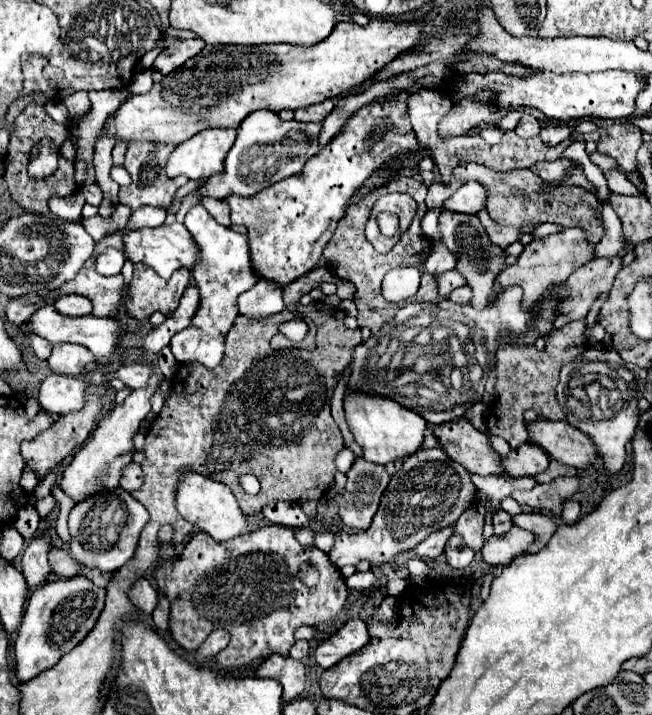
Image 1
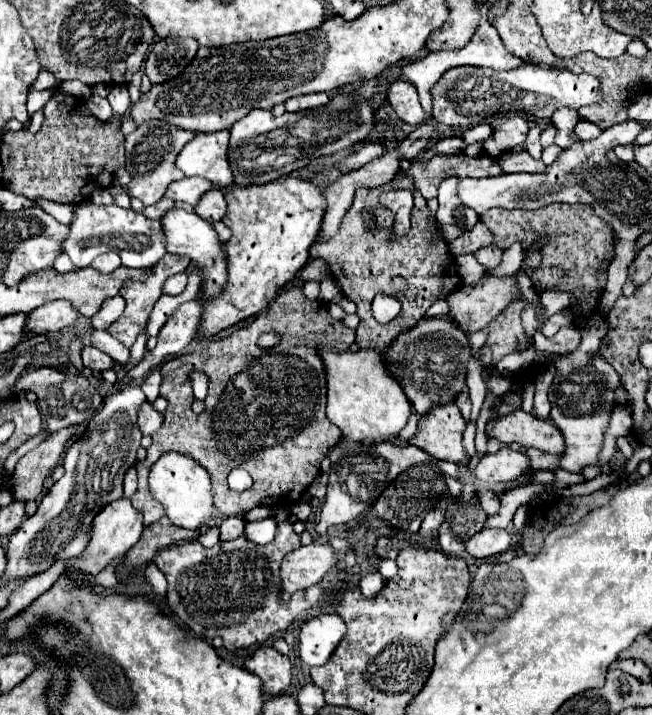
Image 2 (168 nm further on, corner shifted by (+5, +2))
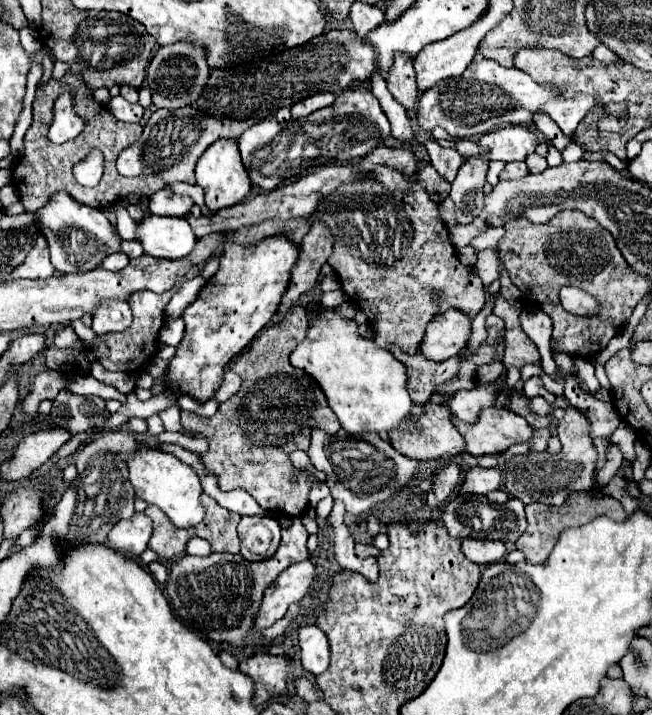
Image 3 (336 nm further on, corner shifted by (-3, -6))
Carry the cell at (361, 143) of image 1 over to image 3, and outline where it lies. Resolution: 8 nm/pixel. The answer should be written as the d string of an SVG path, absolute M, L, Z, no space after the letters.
M278 236L264 238L248 248L242 248L232 238L224 242L220 270L204 284L198 298L182 314L186 330L176 354L168 360L166 388L176 396L190 396L202 404L214 398L224 380L226 364L274 318L298 254L300 250L288 238Z

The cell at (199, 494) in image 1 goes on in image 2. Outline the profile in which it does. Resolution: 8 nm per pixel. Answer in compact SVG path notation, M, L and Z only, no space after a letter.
M168 452L158 458L158 462L150 468L150 492L164 506L166 516L182 528L202 530L208 526L208 520L214 512L214 496L210 486L208 472L188 456Z

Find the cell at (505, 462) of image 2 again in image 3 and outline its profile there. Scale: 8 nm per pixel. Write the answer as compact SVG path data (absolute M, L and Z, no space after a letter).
M474 466L466 472L466 478L460 486L460 494L488 494L496 490L500 482L502 482L502 472L498 468Z

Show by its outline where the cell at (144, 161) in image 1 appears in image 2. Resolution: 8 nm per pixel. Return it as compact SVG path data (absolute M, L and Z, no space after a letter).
M146 122L142 126L138 126L132 134L126 136L126 170L130 172L132 180L128 184L128 196L130 198L138 198L144 202L144 206L156 204L170 182L184 178L184 174L174 166L174 160L178 156L178 152L184 148L184 144L188 140L192 140L196 136L196 132L188 132L188 130L180 130L176 126L164 124L164 122Z

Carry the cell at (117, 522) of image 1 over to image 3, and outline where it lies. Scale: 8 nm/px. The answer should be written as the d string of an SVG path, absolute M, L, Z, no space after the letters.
M134 514L130 520L120 520L108 534L108 546L124 556L138 558L152 536L152 520L146 514Z

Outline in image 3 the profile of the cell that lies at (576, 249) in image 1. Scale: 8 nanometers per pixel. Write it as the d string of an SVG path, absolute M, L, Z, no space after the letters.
M460 310L438 314L426 328L420 352L434 362L444 362L460 354L470 338L470 318Z

